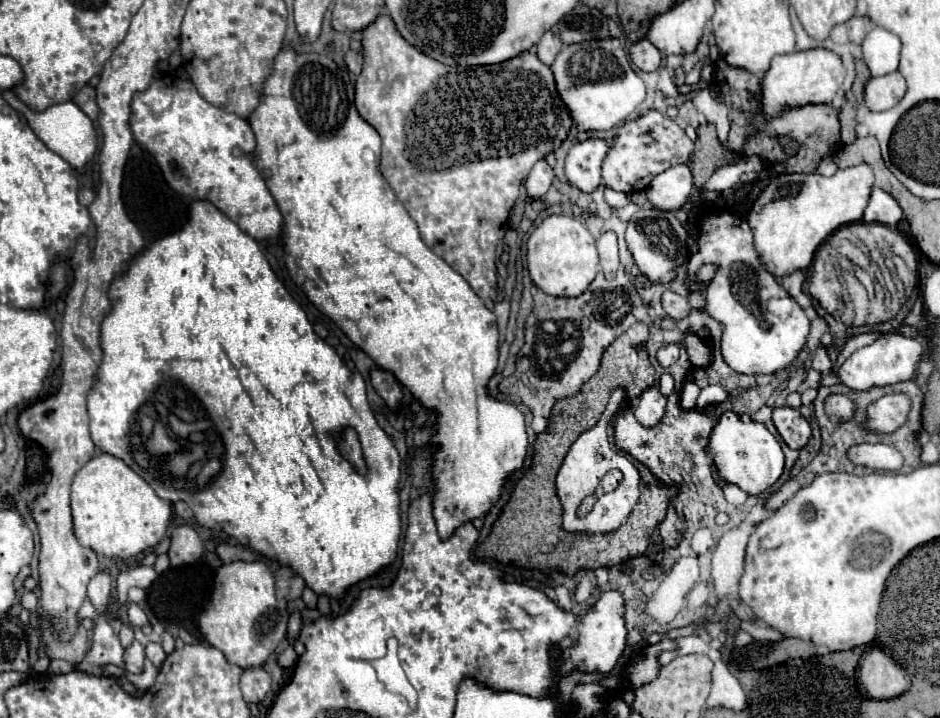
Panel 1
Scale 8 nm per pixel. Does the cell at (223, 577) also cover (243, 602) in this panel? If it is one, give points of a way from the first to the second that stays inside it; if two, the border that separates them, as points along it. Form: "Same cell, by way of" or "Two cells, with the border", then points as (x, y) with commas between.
Same cell, by way of (235, 590)

